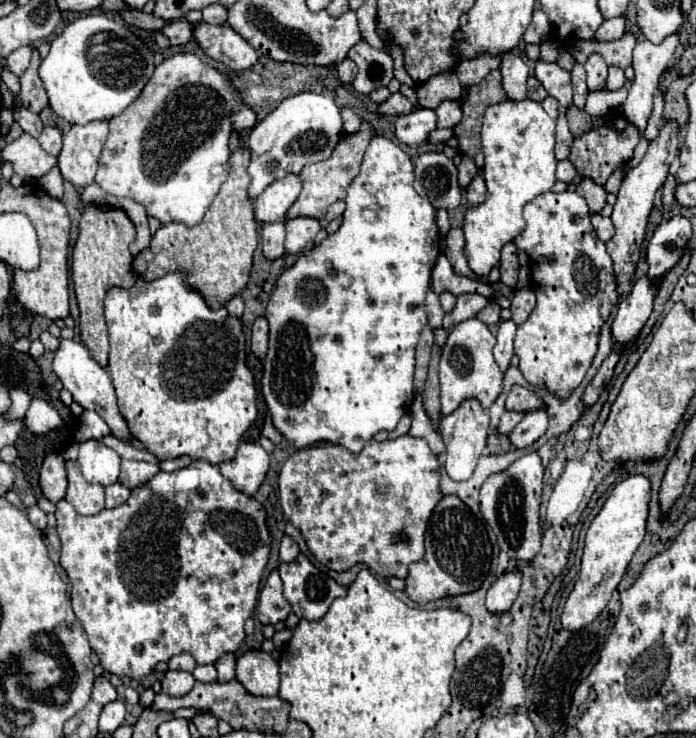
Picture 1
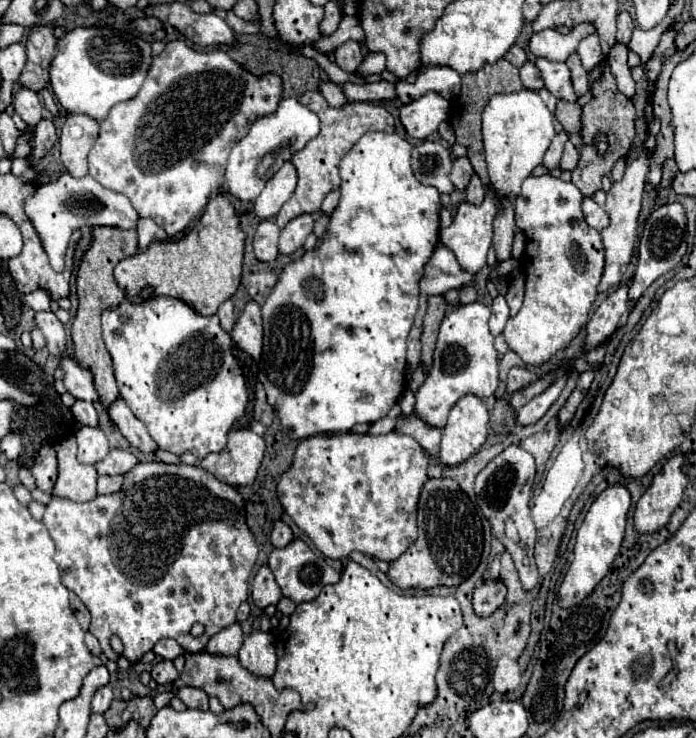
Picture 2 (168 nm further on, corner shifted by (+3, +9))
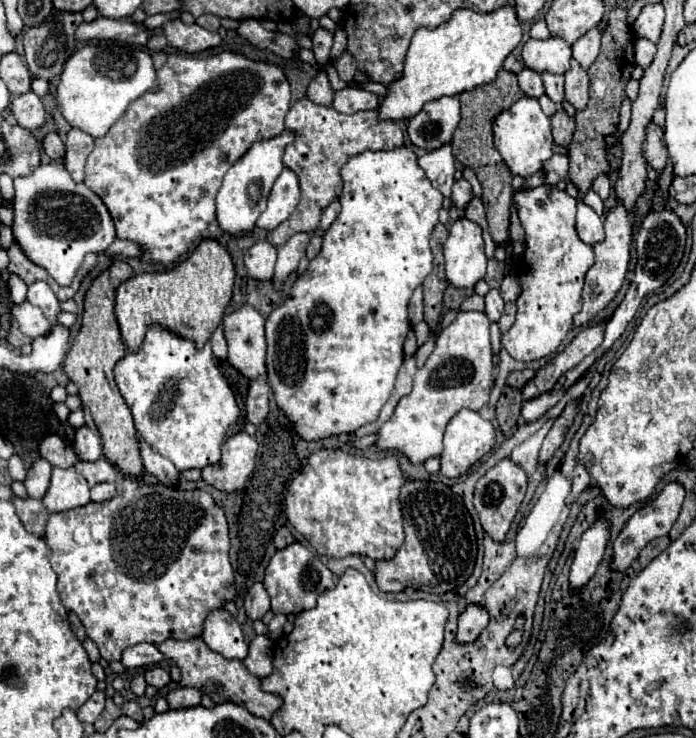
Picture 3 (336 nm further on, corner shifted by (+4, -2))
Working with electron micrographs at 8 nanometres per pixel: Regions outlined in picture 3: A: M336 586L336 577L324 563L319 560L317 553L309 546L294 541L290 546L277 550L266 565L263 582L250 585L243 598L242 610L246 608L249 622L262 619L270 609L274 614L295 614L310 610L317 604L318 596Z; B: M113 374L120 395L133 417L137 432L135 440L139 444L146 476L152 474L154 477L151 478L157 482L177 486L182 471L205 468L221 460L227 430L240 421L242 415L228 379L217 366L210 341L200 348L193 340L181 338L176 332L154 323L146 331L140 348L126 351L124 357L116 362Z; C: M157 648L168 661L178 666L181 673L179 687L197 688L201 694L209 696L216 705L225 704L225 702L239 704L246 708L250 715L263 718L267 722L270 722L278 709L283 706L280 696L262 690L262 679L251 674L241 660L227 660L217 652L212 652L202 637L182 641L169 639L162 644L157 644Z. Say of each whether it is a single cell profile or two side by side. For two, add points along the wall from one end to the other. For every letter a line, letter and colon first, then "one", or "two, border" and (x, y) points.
A: two, border (263, 582), (268, 595), (271, 608)
B: two, border (137, 435), (163, 455), (180, 473)
C: one

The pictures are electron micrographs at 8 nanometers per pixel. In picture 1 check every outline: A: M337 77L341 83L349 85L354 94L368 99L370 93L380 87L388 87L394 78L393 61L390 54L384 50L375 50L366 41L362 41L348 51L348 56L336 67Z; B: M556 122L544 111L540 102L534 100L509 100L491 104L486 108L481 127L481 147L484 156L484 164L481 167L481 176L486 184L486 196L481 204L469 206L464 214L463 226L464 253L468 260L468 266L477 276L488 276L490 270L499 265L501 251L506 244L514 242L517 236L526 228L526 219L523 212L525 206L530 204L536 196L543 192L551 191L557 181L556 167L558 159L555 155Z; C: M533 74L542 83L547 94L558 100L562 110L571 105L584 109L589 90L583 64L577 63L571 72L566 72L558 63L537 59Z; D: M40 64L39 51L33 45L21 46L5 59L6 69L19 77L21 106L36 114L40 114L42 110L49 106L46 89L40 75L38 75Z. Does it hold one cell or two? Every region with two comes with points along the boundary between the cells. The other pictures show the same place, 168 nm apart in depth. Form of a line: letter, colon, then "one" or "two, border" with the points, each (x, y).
A: two, border (347, 57), (357, 67), (357, 73), (349, 85)
B: one
C: two, border (571, 72), (570, 84), (573, 104)
D: two, border (34, 47), (29, 65), (18, 76)

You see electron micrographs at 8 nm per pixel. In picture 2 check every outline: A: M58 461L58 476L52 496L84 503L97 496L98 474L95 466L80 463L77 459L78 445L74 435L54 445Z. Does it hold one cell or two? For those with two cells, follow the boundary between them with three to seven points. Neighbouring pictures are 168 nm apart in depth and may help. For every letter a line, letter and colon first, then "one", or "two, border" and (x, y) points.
A: one

